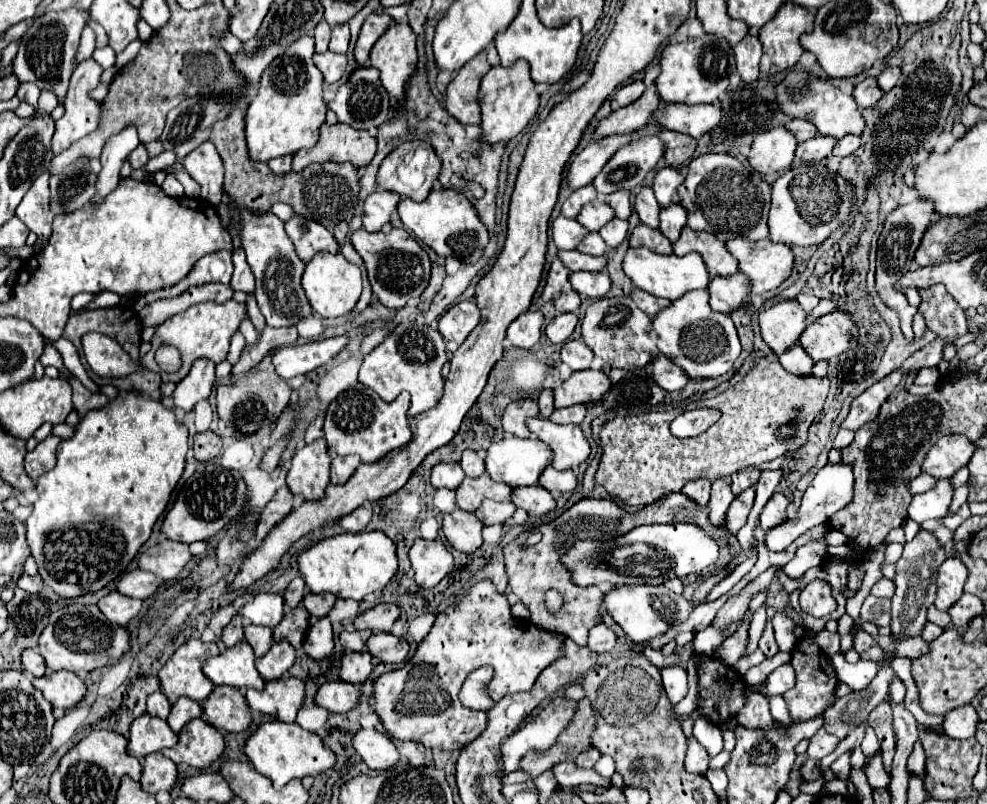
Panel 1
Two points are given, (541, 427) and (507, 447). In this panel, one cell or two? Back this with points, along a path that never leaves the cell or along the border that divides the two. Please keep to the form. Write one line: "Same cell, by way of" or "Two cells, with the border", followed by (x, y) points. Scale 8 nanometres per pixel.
Two cells, with the border (532, 436), (539, 438), (540, 440), (543, 440), (543, 443), (546, 443), (551, 448), (551, 451), (553, 451), (554, 457), (551, 459), (551, 465)

